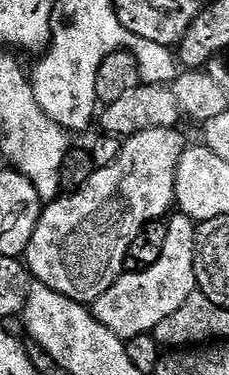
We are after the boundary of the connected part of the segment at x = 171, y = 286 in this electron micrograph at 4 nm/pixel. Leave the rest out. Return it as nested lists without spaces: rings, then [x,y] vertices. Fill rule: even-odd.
[[[179,212],[167,222],[165,248],[161,260],[148,270],[124,272],[93,304],[95,318],[124,340],[155,331],[157,324],[172,312],[177,312],[189,296],[196,293],[195,247],[197,226],[186,214]],[[176,217],[176,218],[175,218]],[[175,218],[175,219],[174,219]]]

